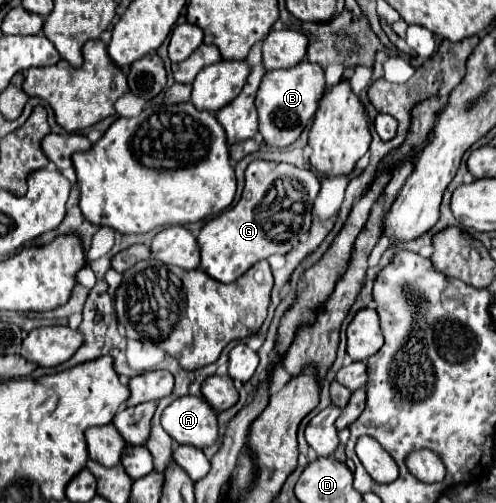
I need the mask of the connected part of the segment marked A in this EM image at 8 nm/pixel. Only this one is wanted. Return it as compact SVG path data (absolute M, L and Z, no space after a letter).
M195 395L175 399L163 411L161 425L181 445L205 449L217 441L217 413Z

